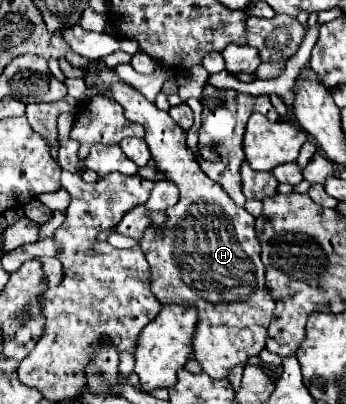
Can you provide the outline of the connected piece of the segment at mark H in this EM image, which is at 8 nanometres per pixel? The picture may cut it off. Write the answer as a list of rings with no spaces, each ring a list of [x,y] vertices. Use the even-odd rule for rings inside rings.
[[[89,61],[85,67],[85,83],[95,89],[97,93],[107,95],[109,99],[117,101],[123,107],[123,113],[129,121],[135,121],[145,127],[145,141],[151,149],[153,159],[157,161],[157,167],[165,173],[165,179],[173,181],[179,191],[179,203],[175,207],[167,209],[167,223],[165,227],[155,233],[153,225],[147,229],[147,233],[141,239],[141,249],[145,253],[145,259],[151,267],[151,289],[155,297],[167,305],[167,303],[181,303],[181,305],[195,305],[199,311],[199,323],[195,331],[195,359],[201,363],[203,371],[211,375],[213,379],[227,379],[231,369],[237,365],[247,365],[249,357],[259,355],[259,351],[265,347],[267,329],[275,311],[275,301],[265,289],[265,269],[259,259],[259,241],[255,237],[255,217],[251,217],[243,207],[237,207],[215,181],[211,181],[203,171],[199,169],[197,159],[191,155],[191,151],[185,145],[185,131],[169,117],[167,111],[161,111],[155,103],[147,101],[135,87],[127,85],[117,73],[109,67],[105,67],[99,61]],[[205,297],[223,297],[221,301],[213,303]],[[225,297],[247,297],[245,301],[225,301]]]

